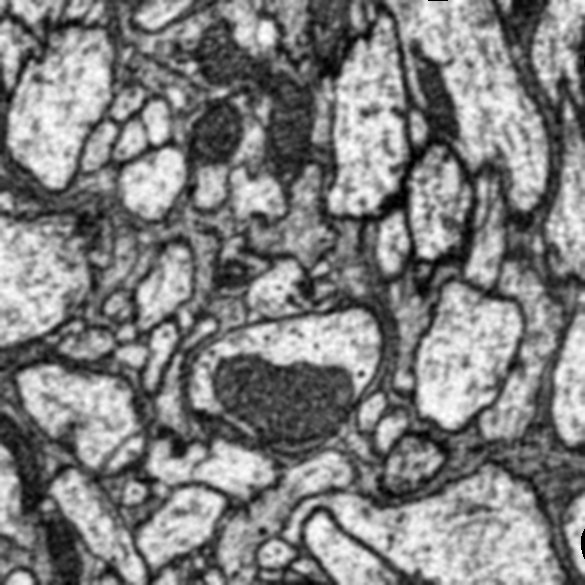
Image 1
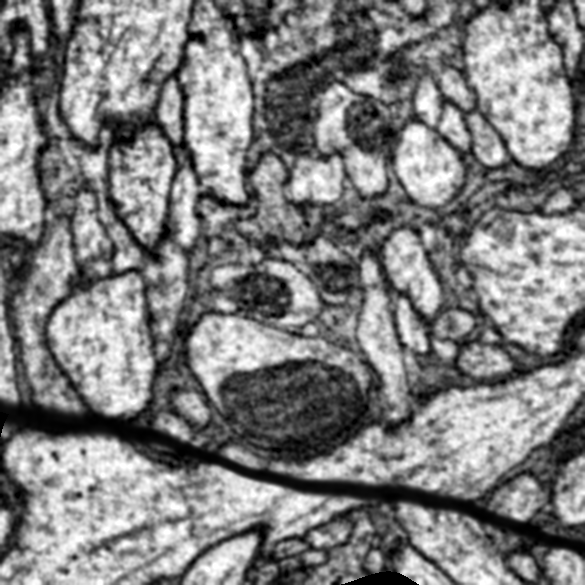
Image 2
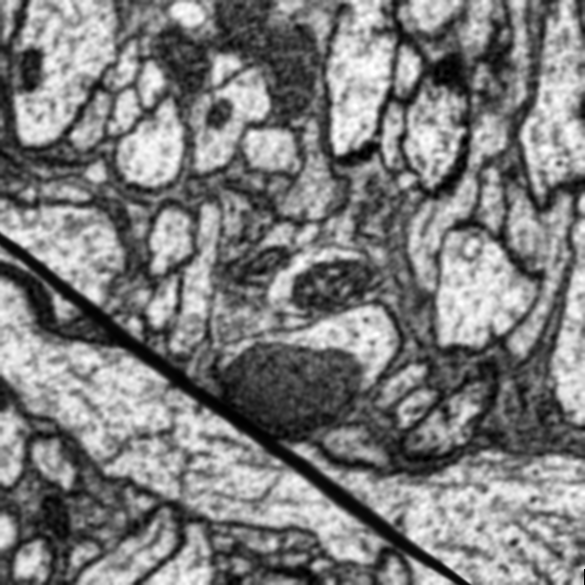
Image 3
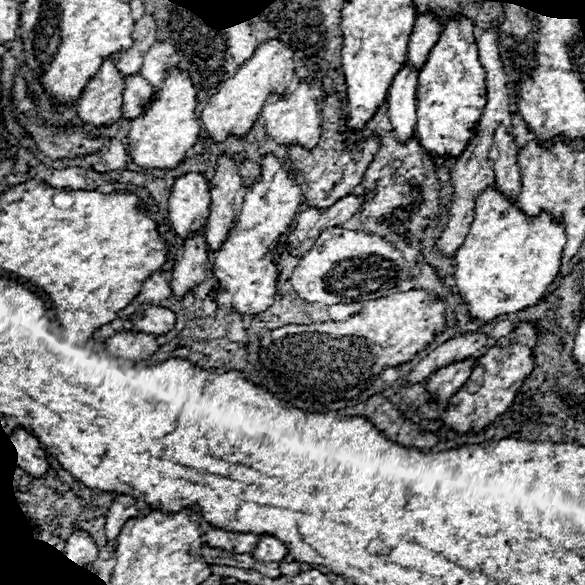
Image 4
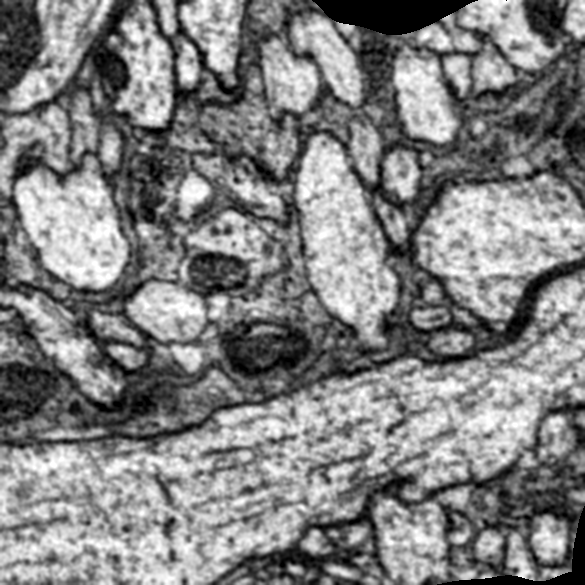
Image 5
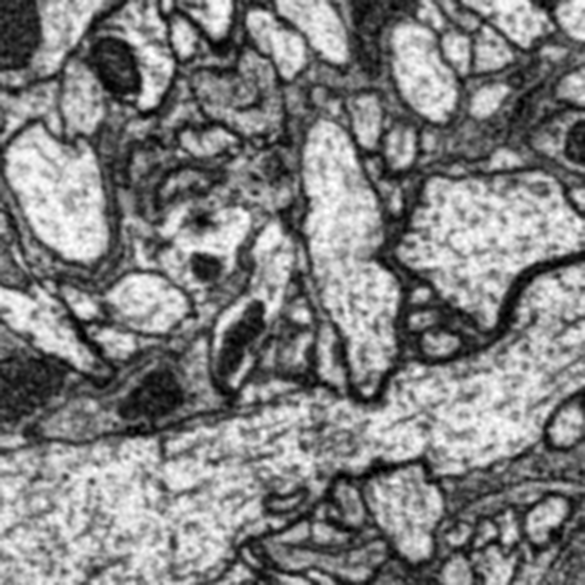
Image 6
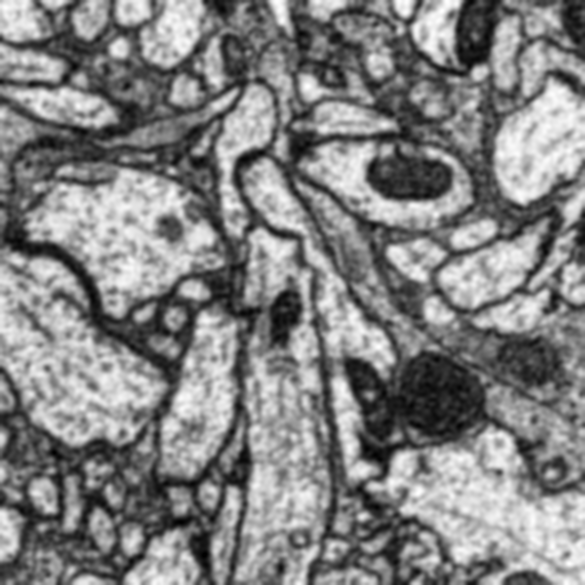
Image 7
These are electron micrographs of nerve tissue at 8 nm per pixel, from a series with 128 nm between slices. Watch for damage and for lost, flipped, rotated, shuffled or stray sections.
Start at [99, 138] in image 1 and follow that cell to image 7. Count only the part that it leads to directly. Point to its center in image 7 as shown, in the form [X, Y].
[89, 19]

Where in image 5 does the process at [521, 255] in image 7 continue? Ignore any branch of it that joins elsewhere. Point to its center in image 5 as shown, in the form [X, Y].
[169, 312]

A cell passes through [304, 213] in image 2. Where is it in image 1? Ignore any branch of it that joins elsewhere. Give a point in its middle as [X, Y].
[302, 235]

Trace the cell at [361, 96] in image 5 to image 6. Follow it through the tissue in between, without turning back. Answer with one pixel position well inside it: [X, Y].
[308, 10]

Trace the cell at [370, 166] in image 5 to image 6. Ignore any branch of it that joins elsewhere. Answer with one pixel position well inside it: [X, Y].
[366, 110]

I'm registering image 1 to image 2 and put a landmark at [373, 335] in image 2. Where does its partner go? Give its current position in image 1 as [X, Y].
[206, 317]

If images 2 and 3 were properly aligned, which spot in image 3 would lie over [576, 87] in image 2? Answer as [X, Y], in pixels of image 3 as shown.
[0, 89]

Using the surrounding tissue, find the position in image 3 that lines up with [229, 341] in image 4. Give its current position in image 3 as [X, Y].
[209, 353]

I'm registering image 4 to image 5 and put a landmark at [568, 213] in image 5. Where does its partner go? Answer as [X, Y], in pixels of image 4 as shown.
[25, 216]

